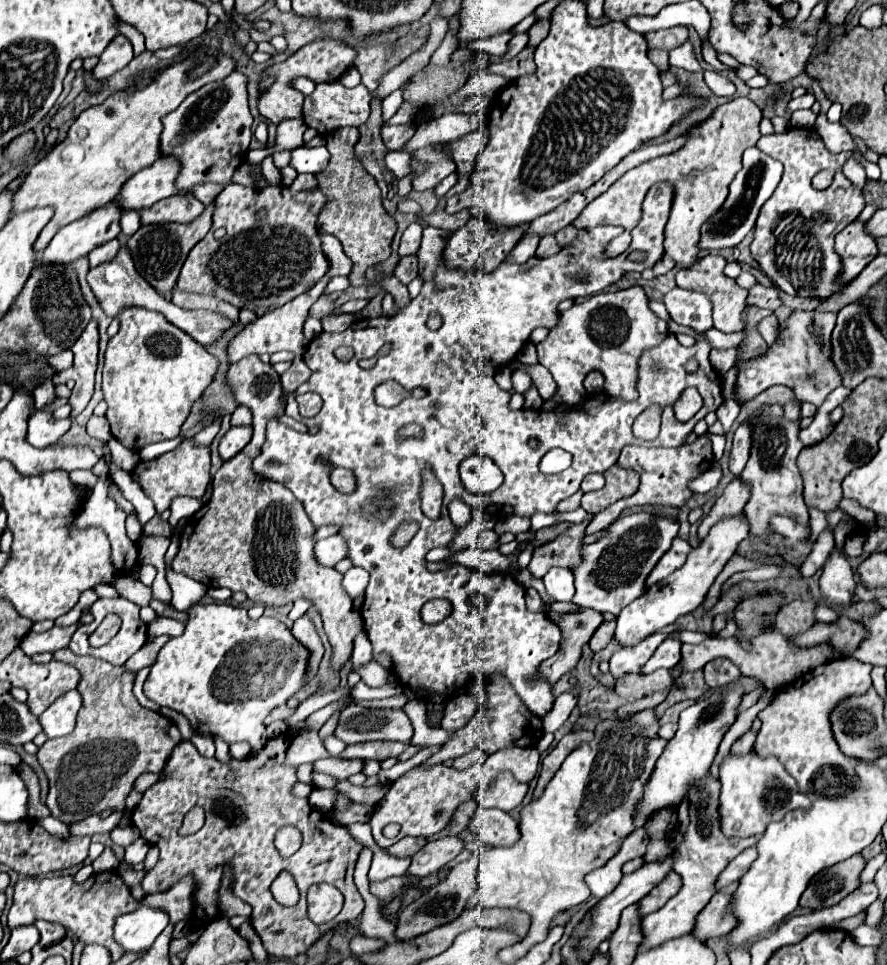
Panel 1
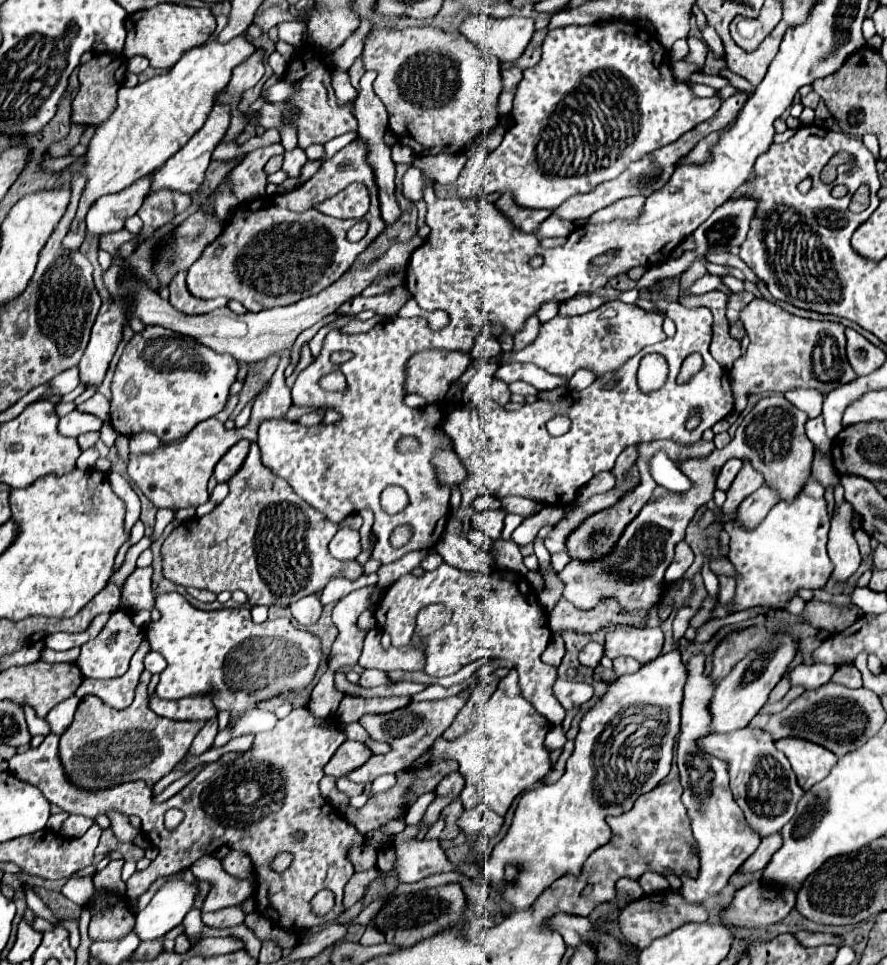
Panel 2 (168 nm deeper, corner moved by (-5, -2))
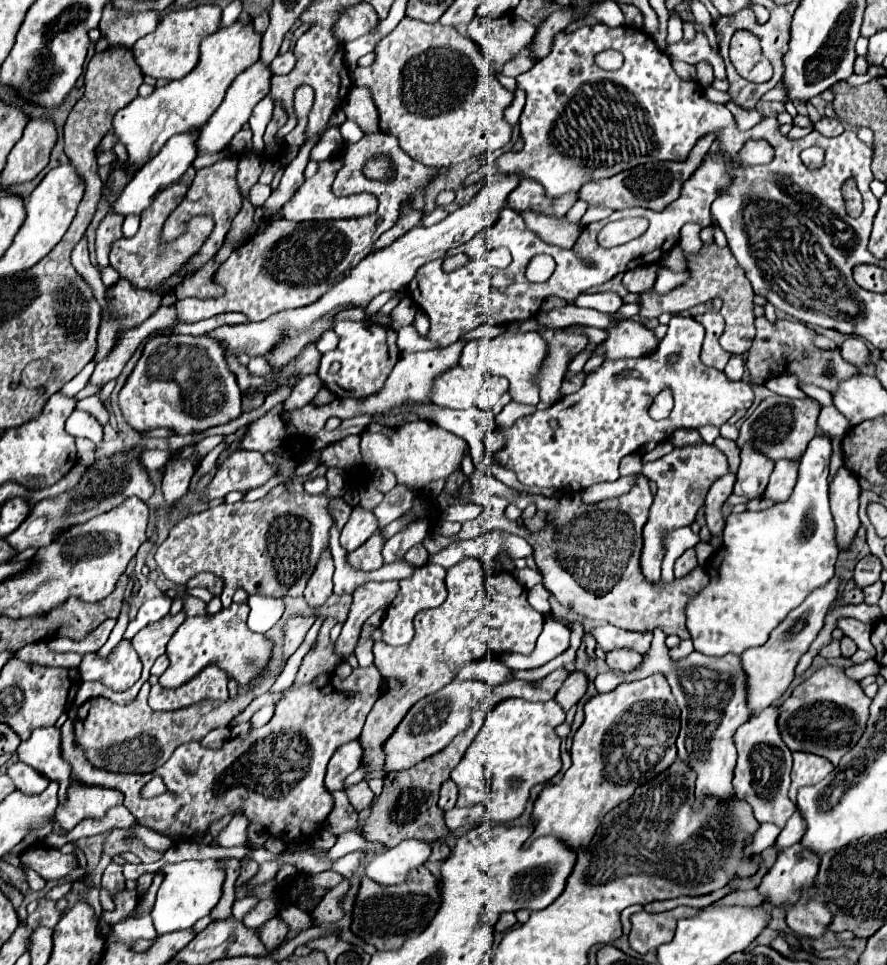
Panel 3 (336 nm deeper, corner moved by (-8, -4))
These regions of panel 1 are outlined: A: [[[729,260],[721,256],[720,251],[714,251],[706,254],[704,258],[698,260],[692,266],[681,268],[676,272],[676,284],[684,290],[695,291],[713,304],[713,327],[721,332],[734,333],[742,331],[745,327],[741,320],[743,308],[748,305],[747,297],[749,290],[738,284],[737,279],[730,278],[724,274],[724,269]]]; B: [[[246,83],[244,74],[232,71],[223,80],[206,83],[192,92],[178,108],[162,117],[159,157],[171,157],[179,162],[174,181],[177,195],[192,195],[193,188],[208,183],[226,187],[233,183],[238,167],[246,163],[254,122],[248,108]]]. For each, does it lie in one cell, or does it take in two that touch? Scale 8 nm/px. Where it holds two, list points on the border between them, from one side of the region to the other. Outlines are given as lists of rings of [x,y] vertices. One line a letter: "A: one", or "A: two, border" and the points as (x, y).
A: one
B: one

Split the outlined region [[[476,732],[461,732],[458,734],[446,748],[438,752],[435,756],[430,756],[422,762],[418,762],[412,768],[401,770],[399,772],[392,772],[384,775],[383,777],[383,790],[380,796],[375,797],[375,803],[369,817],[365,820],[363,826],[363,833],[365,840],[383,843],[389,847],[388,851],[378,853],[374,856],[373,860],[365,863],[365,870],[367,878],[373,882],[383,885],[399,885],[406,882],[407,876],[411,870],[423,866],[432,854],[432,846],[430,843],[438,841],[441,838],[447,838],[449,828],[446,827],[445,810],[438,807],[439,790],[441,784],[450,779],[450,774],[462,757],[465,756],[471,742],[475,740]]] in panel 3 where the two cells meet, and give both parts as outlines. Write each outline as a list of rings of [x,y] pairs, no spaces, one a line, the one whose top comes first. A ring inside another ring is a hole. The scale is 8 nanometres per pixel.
[[[461,732],[435,756],[430,756],[407,770],[384,775],[383,790],[380,796],[375,797],[372,811],[363,826],[365,840],[394,847],[407,838],[417,838],[429,843],[447,838],[450,834],[446,827],[445,810],[437,804],[439,790],[441,784],[450,779],[452,770],[458,766],[475,738],[476,732]]]
[[[407,838],[388,851],[378,853],[365,863],[367,878],[383,885],[399,885],[406,882],[411,870],[423,866],[432,854],[429,842]]]

